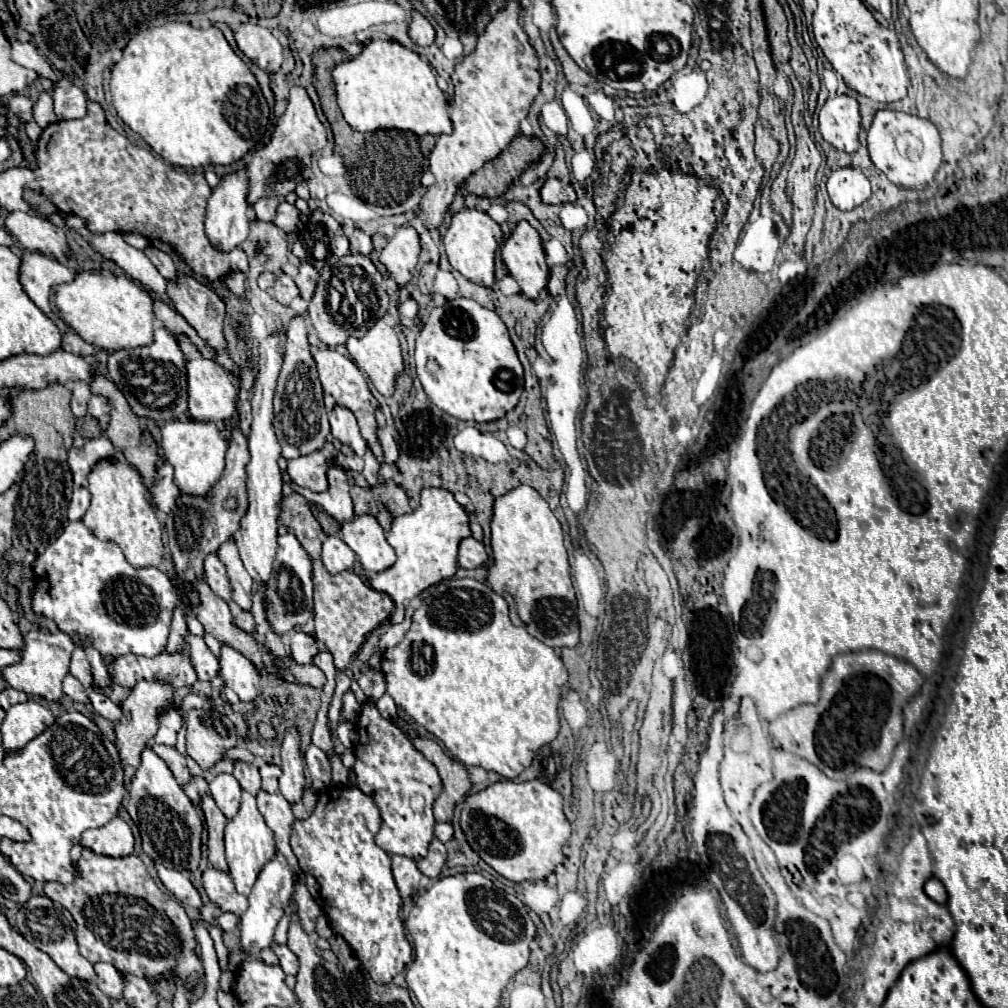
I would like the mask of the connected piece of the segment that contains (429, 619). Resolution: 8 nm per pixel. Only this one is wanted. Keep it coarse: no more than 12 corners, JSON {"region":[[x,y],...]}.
{"region":[[476,579],[424,593],[388,693],[516,779],[560,731],[562,659]]}

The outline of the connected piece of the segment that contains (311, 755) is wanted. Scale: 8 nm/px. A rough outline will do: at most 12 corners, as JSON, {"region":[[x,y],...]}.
{"region":[[310,745],[304,759],[316,791],[332,785],[332,769],[324,751]]}

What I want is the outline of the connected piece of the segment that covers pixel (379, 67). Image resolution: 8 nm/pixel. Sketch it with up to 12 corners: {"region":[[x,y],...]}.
{"region":[[398,41],[336,65],[360,133],[452,131],[434,69]]}

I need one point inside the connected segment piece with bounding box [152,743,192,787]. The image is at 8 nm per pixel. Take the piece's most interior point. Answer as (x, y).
(176, 763)

